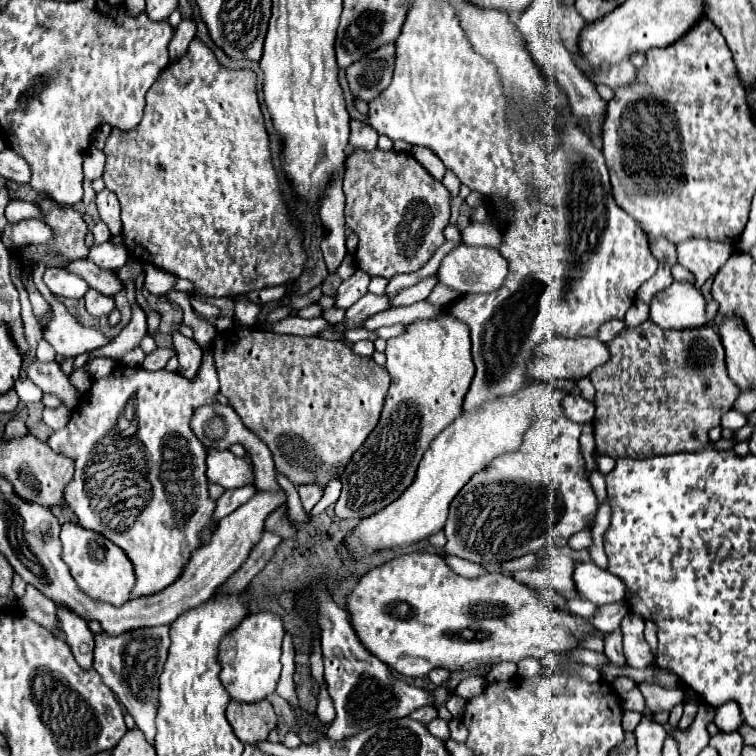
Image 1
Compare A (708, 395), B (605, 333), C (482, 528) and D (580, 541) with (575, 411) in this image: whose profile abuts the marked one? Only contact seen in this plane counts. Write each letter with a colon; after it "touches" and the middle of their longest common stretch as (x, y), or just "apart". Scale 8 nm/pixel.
A: touches (594, 412)
B: apart
C: touches (566, 414)
D: apart

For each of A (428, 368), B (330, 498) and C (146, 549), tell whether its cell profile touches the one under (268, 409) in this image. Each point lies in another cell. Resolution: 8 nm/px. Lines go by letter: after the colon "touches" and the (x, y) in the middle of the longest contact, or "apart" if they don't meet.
A: touches (375, 425)
B: touches (330, 482)
C: touches (216, 368)

